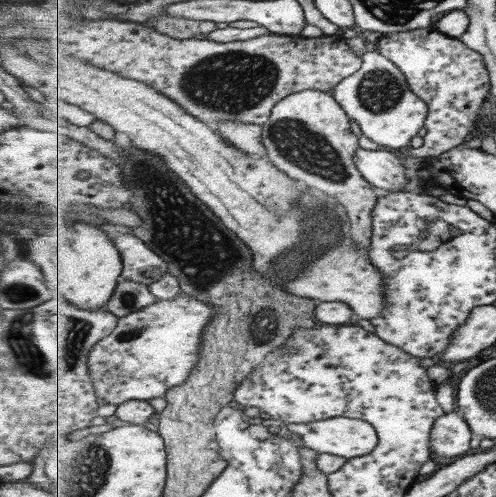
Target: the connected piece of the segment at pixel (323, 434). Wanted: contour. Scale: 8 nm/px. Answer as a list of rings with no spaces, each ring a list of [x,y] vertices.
[[[338,416],[310,423],[289,423],[287,430],[300,435],[301,446],[311,447],[319,454],[331,453],[354,459],[371,454],[379,446],[379,435],[375,425],[371,424],[371,421],[356,419],[355,417]]]

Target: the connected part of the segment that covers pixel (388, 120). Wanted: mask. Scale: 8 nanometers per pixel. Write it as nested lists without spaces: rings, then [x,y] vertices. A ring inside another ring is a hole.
[[[367,51],[362,57],[361,70],[339,82],[334,88],[334,97],[354,119],[357,130],[373,143],[391,149],[410,147],[411,140],[425,126],[429,104],[411,90],[403,71],[381,51]]]

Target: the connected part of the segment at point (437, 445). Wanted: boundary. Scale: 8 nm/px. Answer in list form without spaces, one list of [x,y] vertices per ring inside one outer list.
[[[459,412],[443,413],[431,432],[431,460],[438,457],[460,458],[473,451],[471,438],[475,434]]]

